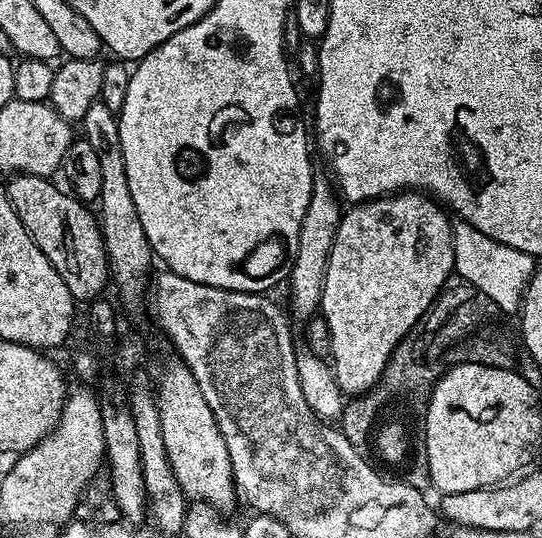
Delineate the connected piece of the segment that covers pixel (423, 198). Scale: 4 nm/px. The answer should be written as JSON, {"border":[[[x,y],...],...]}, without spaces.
{"border":[[[402,191],[375,201],[362,201],[344,210],[331,247],[319,306],[319,316],[329,328],[329,357],[334,377],[343,394],[365,395],[373,384],[380,382],[396,345],[428,312],[445,280],[454,273],[453,221],[432,196]]]}

